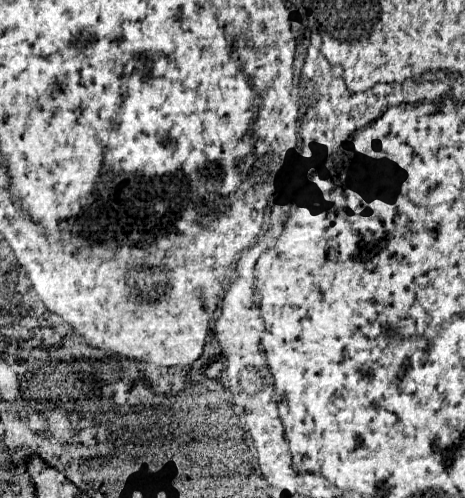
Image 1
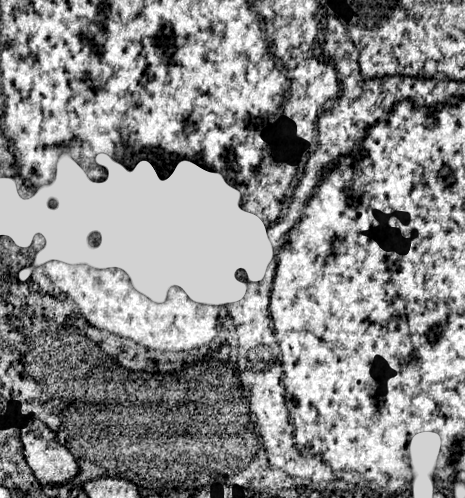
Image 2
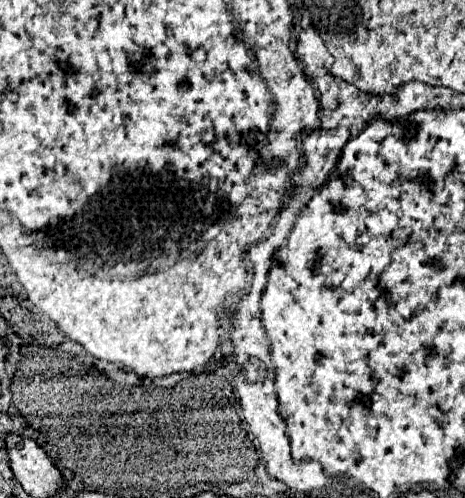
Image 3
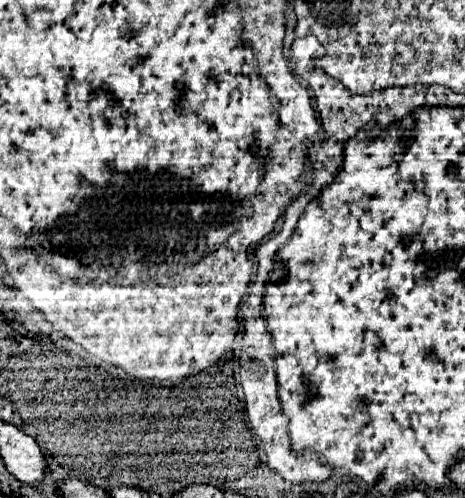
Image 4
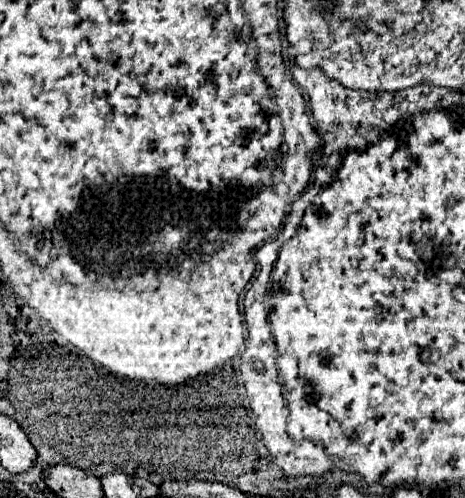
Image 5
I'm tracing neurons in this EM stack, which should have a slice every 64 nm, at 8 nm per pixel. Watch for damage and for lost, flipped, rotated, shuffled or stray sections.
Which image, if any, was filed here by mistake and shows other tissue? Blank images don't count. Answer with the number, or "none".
none

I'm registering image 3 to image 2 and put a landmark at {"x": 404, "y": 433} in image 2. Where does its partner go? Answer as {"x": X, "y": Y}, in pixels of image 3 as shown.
{"x": 400, "y": 442}

